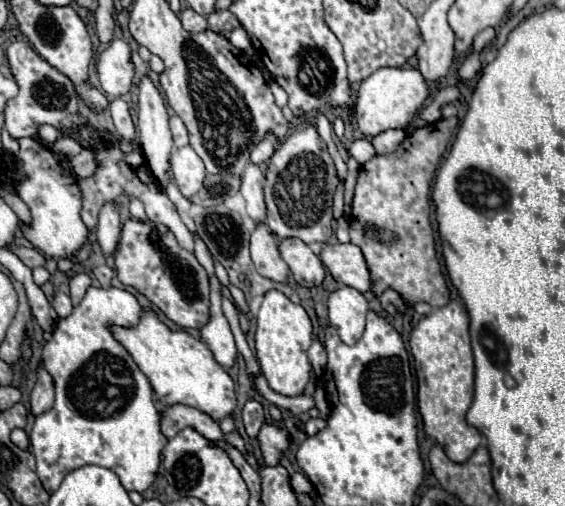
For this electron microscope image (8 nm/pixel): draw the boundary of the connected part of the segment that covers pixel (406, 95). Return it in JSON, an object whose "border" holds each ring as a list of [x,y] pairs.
{"border":[[[379,68],[369,78],[365,78],[357,90],[357,100],[353,106],[357,128],[365,136],[377,136],[389,128],[403,128],[411,132],[411,120],[427,98],[427,84],[419,70],[415,68]]]}

